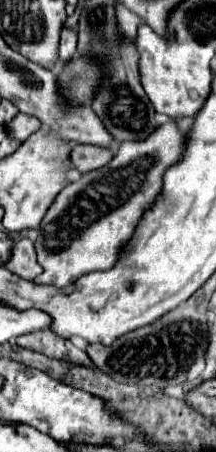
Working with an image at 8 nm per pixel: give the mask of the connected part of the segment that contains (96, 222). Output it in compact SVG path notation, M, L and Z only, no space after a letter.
M169 121L157 127L145 141L121 143L109 165L85 173L79 181L67 185L55 197L39 227L35 251L43 273L35 283L67 287L85 273L113 267L121 247L131 239L139 217L161 193L163 171L181 157L183 141L185 133L175 121Z

